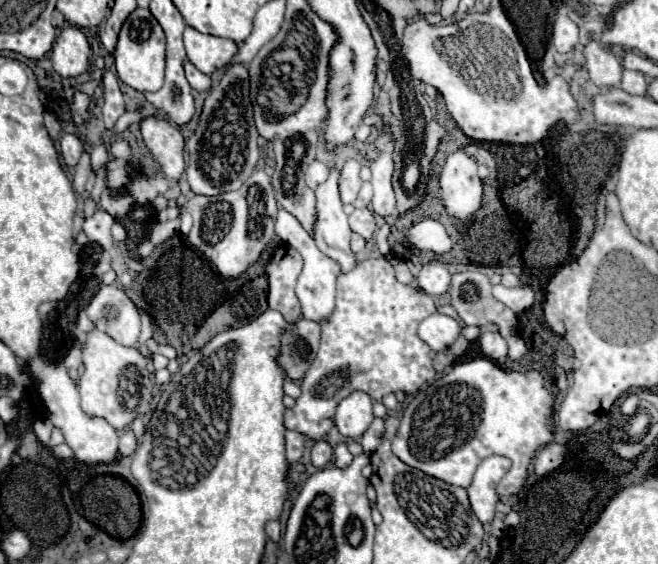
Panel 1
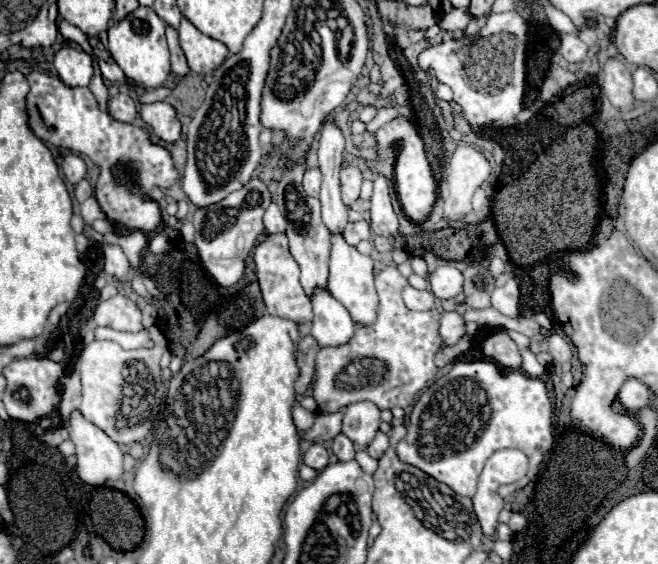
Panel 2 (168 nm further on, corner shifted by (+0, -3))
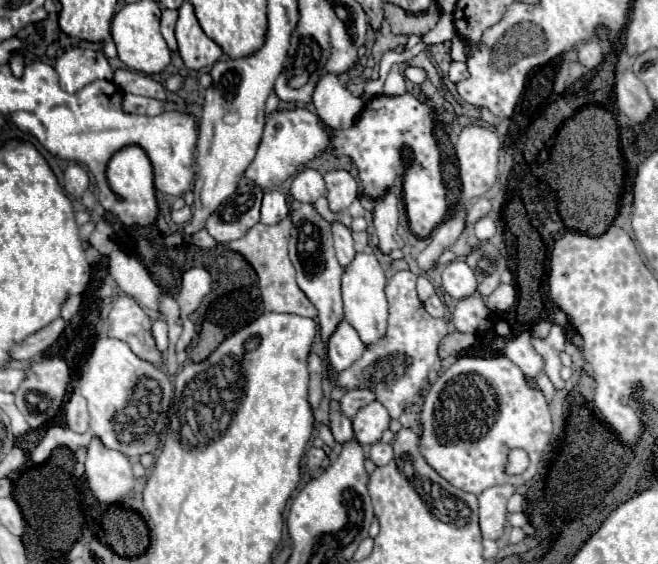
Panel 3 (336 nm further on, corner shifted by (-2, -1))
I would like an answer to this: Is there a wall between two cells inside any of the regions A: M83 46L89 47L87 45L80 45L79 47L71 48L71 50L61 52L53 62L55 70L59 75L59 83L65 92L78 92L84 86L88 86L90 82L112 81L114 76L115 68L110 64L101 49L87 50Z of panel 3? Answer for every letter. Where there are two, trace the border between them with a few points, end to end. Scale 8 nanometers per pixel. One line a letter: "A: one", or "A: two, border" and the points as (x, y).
A: one

